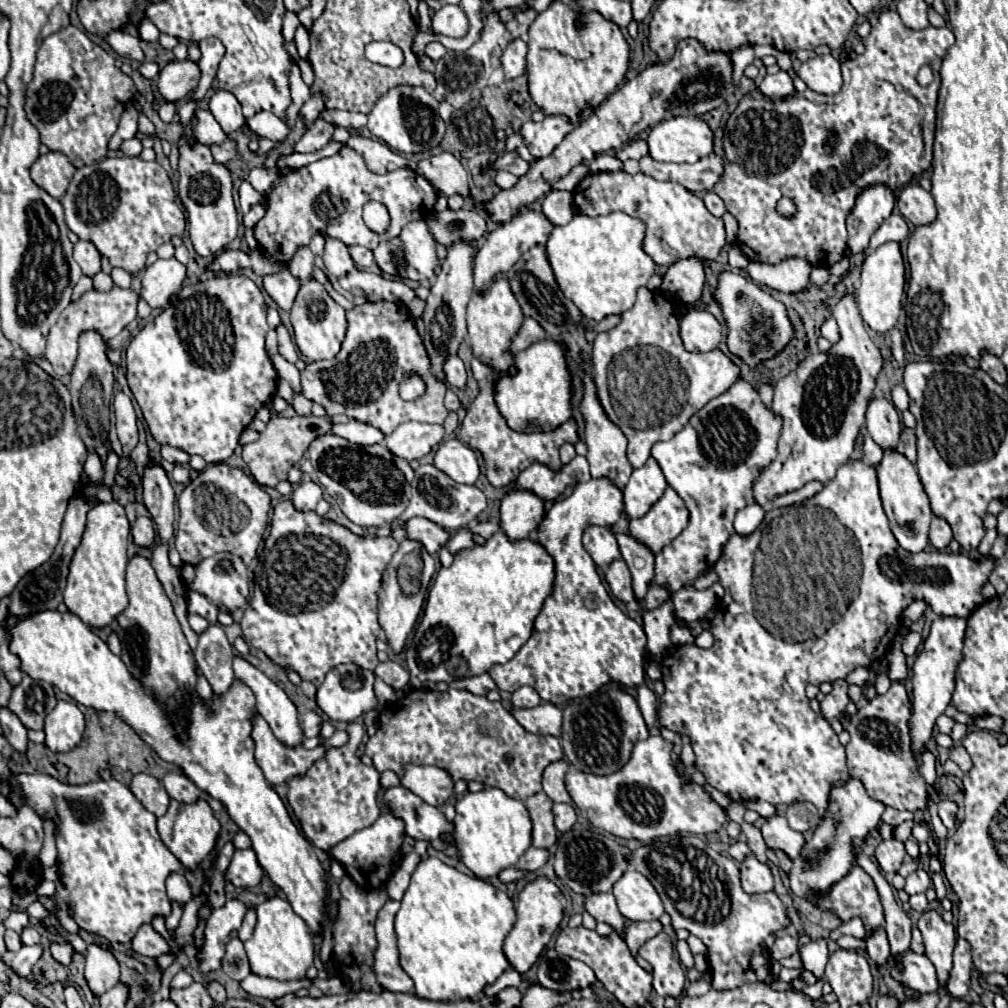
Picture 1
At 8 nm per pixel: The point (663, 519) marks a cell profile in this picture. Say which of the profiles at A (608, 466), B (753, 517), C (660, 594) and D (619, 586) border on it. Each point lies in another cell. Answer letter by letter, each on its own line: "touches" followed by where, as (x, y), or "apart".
A: apart
B: apart
C: apart
D: apart

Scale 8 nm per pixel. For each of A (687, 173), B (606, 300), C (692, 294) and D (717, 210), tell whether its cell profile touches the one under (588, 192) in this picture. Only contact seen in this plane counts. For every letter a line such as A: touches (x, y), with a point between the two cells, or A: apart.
A: touches (672, 181)
B: touches (631, 216)
C: touches (685, 257)
D: touches (707, 208)

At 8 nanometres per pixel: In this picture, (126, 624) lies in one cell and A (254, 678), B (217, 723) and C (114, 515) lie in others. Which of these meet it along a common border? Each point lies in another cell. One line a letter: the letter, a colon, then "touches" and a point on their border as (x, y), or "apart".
A: apart
B: touches (137, 679)
C: touches (125, 592)

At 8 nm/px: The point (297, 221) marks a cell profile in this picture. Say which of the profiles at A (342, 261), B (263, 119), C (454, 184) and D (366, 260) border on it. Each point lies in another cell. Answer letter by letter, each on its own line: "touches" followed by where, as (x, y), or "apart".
A: touches (337, 240)
B: apart
C: touches (428, 180)
D: touches (361, 245)

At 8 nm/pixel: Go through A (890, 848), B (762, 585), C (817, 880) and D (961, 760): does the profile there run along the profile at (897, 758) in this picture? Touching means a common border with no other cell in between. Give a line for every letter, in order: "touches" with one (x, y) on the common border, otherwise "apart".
A: apart
B: touches (846, 761)
C: touches (866, 790)
D: apart

